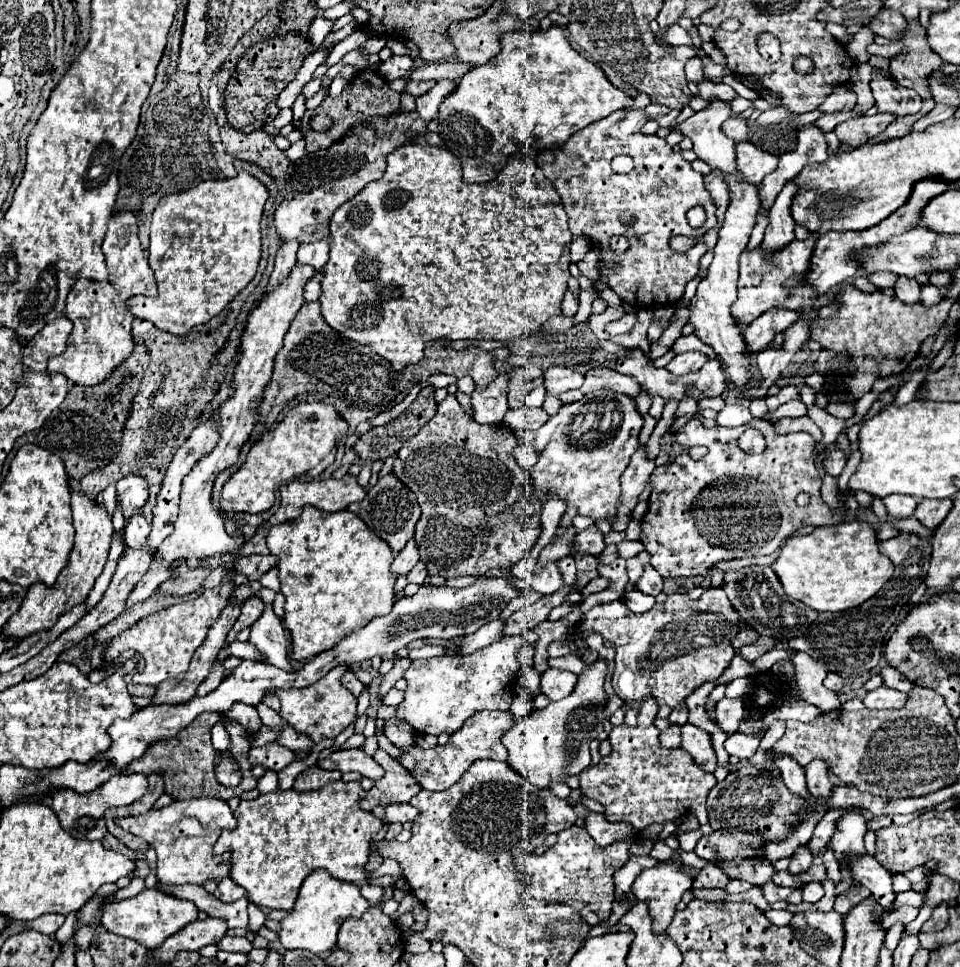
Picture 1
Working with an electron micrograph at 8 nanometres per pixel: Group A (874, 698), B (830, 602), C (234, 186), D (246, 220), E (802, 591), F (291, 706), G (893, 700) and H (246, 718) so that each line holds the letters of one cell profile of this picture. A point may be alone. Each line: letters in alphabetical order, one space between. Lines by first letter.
A G
B E
C D
F
H

